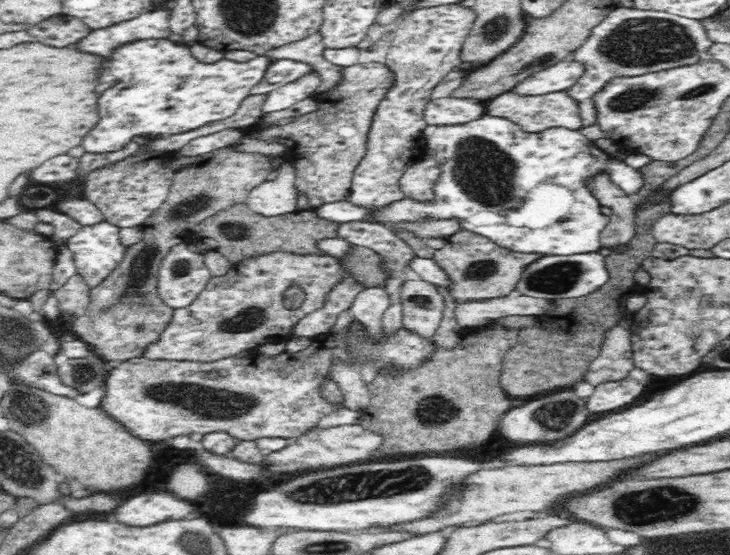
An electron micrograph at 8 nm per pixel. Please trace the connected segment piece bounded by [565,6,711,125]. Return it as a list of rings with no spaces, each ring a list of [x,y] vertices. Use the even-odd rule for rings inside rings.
[[[630,6],[612,9],[587,35],[586,40],[568,59],[579,64],[583,74],[565,91],[575,103],[578,117],[584,125],[595,124],[595,109],[590,98],[597,94],[610,78],[618,75],[634,76],[650,71],[666,70],[696,62],[711,42],[706,38],[702,23],[683,16],[647,12]]]

